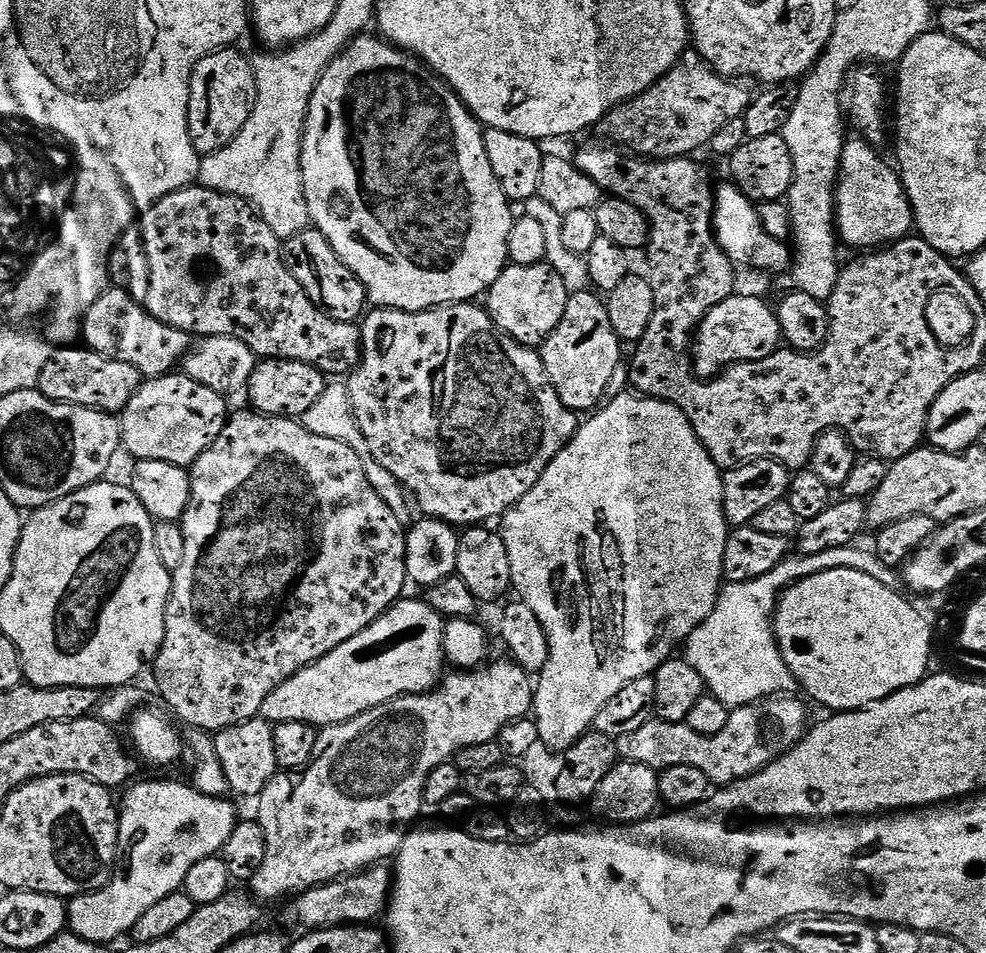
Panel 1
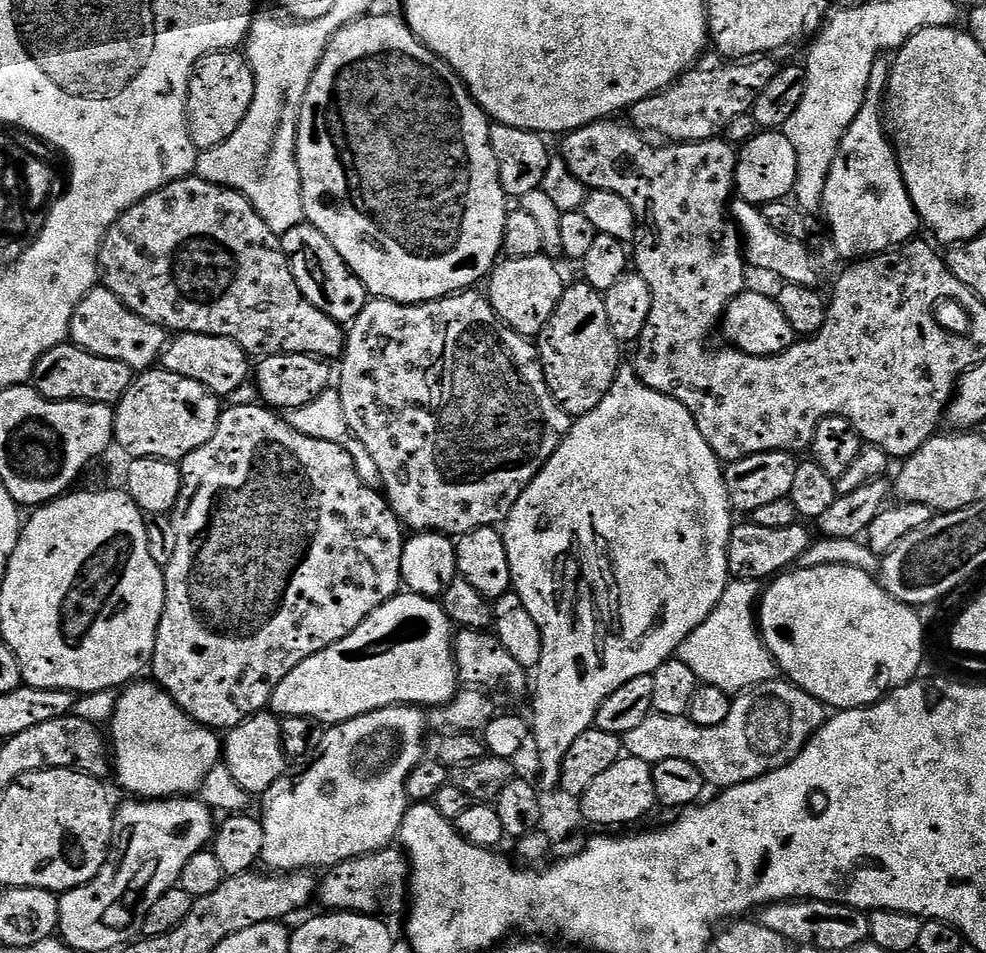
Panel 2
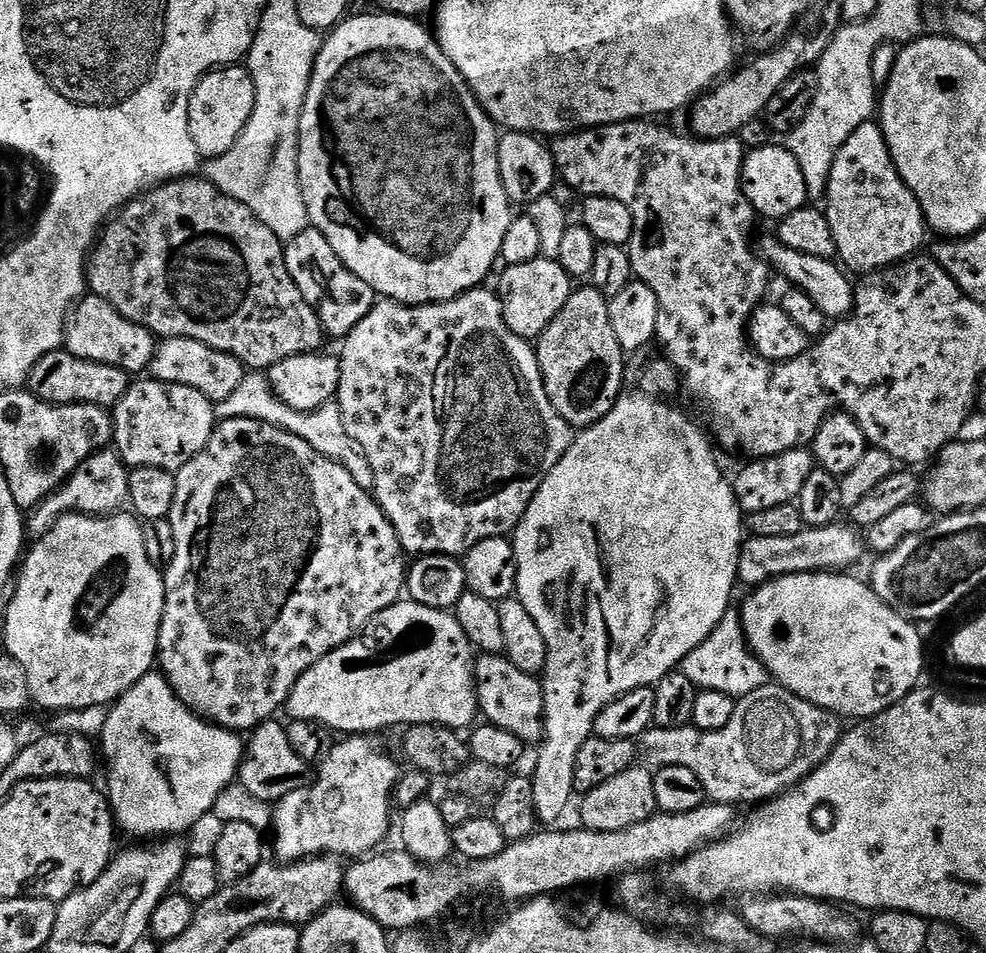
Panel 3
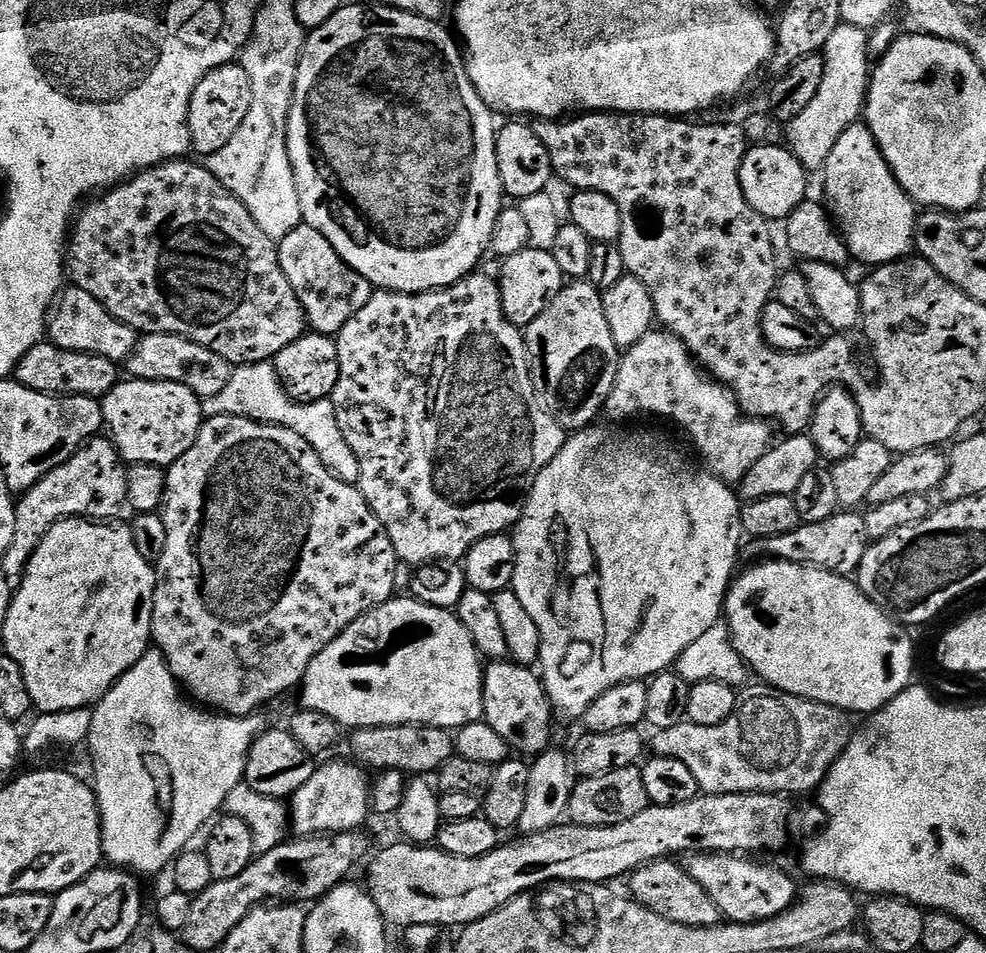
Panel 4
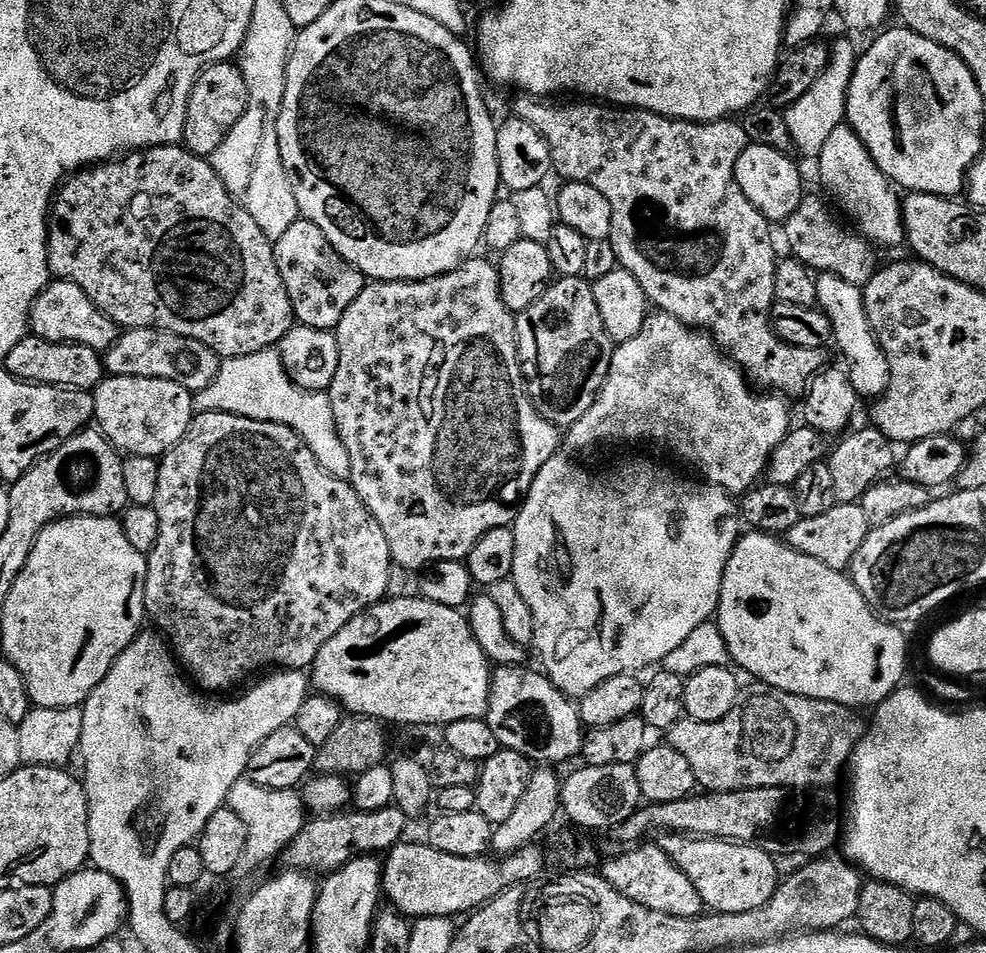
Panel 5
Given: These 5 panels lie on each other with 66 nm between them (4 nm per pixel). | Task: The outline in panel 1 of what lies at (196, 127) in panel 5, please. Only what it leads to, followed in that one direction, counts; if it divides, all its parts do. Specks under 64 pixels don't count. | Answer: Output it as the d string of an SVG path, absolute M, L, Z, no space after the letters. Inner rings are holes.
M235 47L221 48L202 58L192 71L188 99L188 129L197 152L222 150L246 126L256 101L256 73L250 60Z

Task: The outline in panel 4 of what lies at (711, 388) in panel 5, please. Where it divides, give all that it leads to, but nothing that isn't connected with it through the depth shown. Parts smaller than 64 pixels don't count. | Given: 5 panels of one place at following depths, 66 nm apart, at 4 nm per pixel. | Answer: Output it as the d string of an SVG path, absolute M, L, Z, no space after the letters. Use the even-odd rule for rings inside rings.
M667 330L647 332L642 342L621 355L614 390L604 403L603 415L612 420L628 420L639 412L645 412L648 416L661 416L662 419L677 424L692 439L697 454L701 456L699 459L706 465L707 471L729 486L739 485L740 480L750 474L750 468L758 462L758 458L762 458L762 454L766 454L774 443L769 421L753 420L751 416L744 415L736 395L719 380L713 380L697 364L695 356L688 351L686 345Z

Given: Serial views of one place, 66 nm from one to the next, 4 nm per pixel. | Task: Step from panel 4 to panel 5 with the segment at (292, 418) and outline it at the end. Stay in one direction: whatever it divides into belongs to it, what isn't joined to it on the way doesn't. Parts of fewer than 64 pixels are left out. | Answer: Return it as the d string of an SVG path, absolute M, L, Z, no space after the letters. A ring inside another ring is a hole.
M279 351L225 359L220 365L218 378L206 390L195 393L194 408L197 413L225 412L286 426L300 435L302 442L310 446L314 458L318 458L321 466L334 478L348 480L352 475L350 454L346 454L346 446L342 446L327 392L307 392L297 386L286 374Z

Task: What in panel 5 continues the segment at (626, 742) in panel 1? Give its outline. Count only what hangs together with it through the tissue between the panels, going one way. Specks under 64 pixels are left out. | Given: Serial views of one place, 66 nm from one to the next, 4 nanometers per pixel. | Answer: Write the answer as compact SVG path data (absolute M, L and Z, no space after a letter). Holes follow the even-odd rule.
M760 690L764 692L760 692L757 696L752 696L743 701L737 707L736 711L731 712L729 716L726 718L722 718L718 722L710 722L707 724L706 722L698 722L697 720L689 720L687 718L683 720L679 720L678 723L673 726L673 728L667 729L666 736L668 736L667 743L672 747L674 750L678 750L678 754L682 754L682 758L686 758L686 762L690 762L690 770L694 770L694 778L696 779L697 785L701 789L707 790L708 792L741 792L742 790L750 790L751 788L786 788L789 790L828 790L832 783L835 782L836 779L839 778L840 775L845 775L846 769L849 767L852 755L854 754L857 746L860 744L860 740L863 739L865 731L866 731L866 724L865 721L860 721L861 713L859 711L853 710L851 708L847 708L846 706L842 706L841 704L835 704L834 702L826 702L825 700L815 700L814 698L806 698L805 696L795 696L794 694L790 694L789 692L778 692L775 690Z

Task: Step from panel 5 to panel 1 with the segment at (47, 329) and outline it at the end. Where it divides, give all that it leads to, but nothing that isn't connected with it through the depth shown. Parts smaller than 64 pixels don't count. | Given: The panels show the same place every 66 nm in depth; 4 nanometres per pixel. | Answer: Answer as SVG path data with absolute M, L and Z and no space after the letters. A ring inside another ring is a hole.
M109 287L90 306L82 321L82 340L93 352L101 352L111 360L130 362L140 371L141 377L167 376L177 371L184 357L192 351L194 340L191 335L150 314L128 293L127 288Z

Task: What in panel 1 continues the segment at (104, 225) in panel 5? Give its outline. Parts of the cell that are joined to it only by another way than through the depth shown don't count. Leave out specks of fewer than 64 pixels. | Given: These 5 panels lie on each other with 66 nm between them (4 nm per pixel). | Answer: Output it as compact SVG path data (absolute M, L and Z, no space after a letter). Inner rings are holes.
M189 186L174 194L166 194L166 198L162 198L157 204L141 212L133 224L122 233L116 247L112 249L110 280L115 287L127 288L128 293L134 298L134 302L138 302L147 312L154 314L154 318L158 318L178 330L187 332L193 337L225 336L226 338L238 338L242 342L246 342L246 346L250 346L250 350L254 350L257 357L306 362L324 373L325 377L328 378L347 377L358 367L360 355L364 353L361 325L359 323L338 322L327 316L314 302L310 302L306 290L302 290L298 278L294 278L280 237L274 234L274 230L270 230L270 226L265 220L260 219L256 209L247 200L240 200L231 192L215 192L209 188Z

